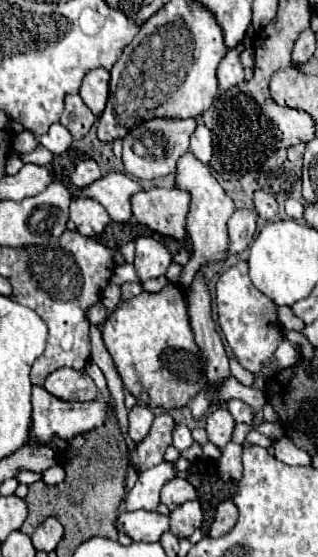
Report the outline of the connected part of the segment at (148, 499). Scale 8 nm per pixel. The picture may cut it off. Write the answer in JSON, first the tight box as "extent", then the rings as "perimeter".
{"extent":[126,462,176,510],"perimeter":[[[162,462],[154,468],[144,470],[134,488],[126,494],[126,510],[156,510],[160,504],[160,490],[166,484],[166,480],[174,478],[176,472],[170,462]]]}

